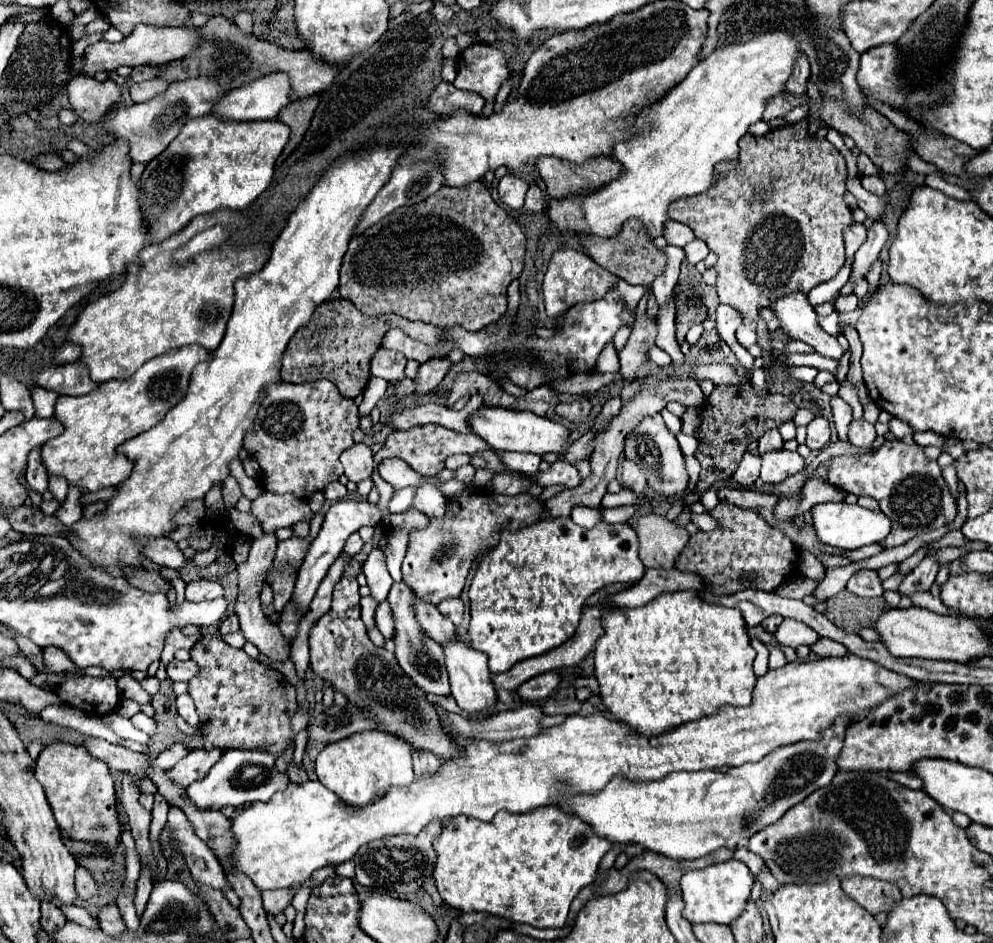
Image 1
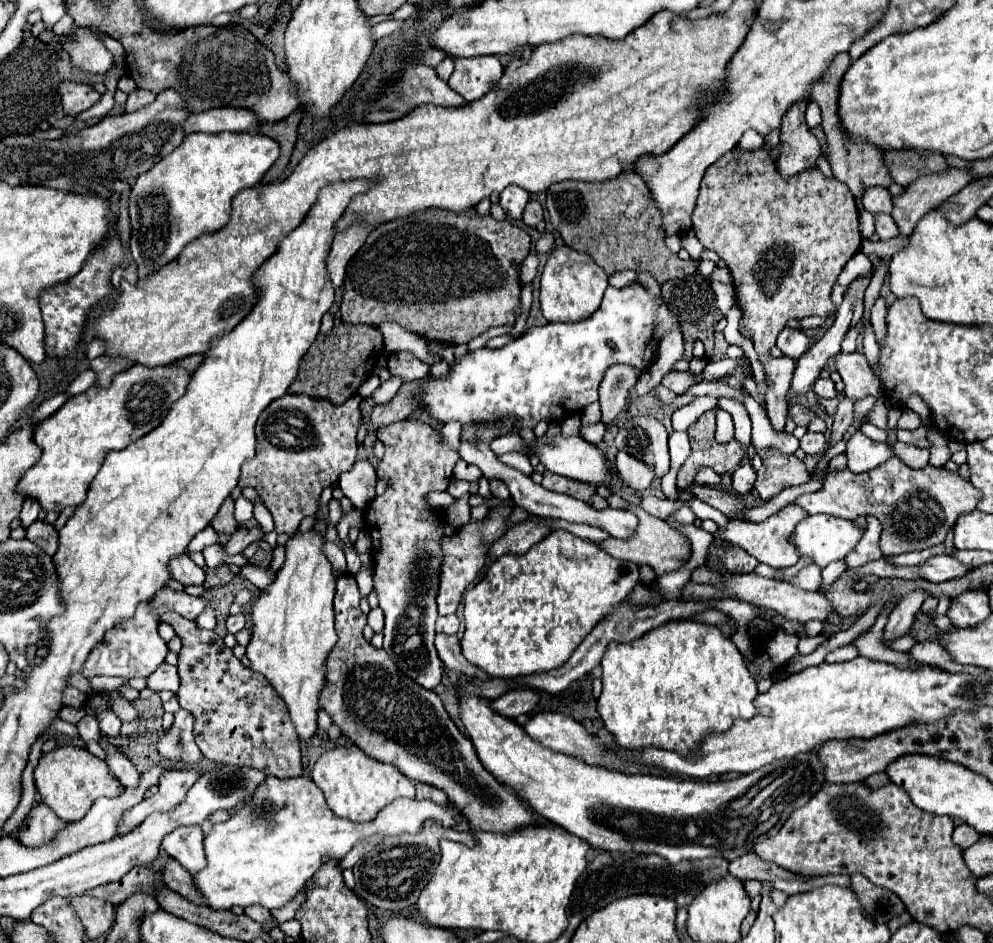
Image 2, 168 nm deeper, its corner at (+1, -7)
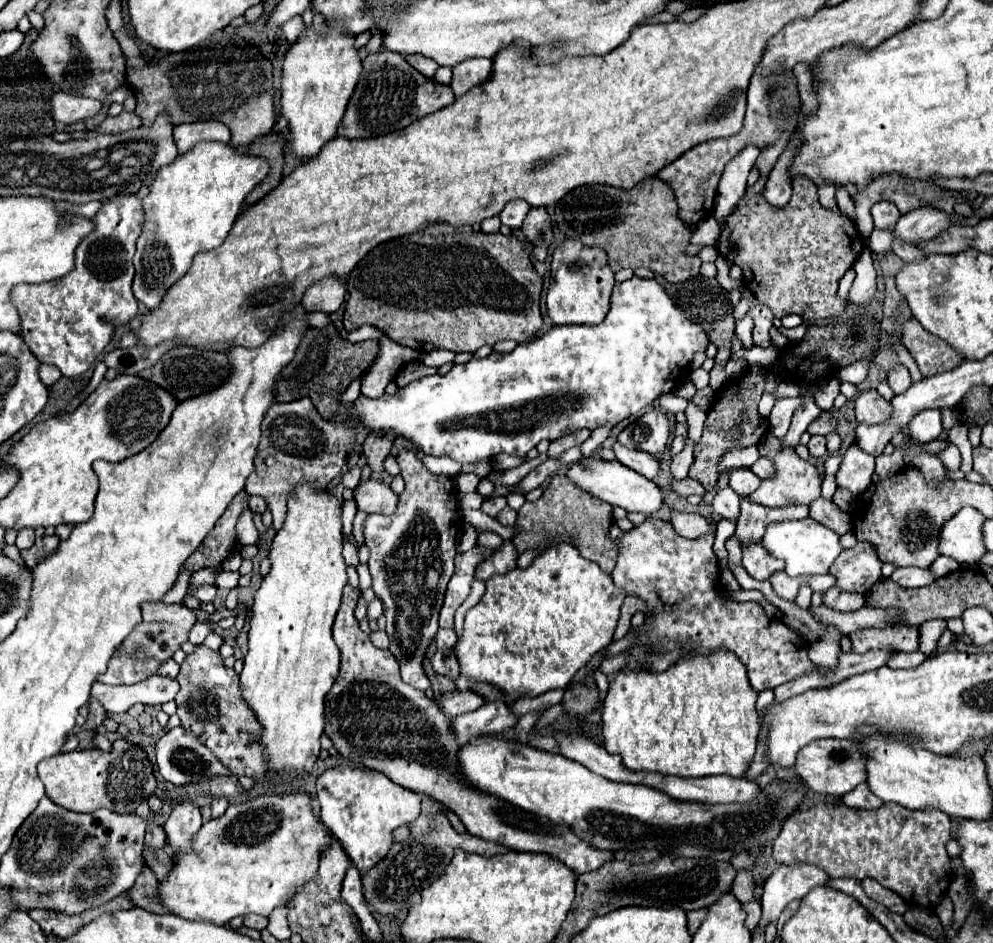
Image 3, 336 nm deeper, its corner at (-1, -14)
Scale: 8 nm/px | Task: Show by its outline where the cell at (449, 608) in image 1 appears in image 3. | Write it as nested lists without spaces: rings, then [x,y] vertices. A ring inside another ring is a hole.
[[[440,628],[438,630],[438,634],[436,634],[436,646],[438,646],[438,650],[440,648],[452,648],[452,646],[456,646],[456,642],[458,642],[458,638],[456,638],[452,628]]]

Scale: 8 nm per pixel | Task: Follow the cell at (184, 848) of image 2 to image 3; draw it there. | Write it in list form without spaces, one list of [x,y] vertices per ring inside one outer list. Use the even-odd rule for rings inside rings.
[[[190,802],[176,804],[174,812],[170,814],[168,822],[164,824],[164,830],[168,836],[168,846],[172,846],[172,850],[176,854],[190,852],[190,844],[200,826],[202,826],[202,816],[200,816],[198,806],[190,804]]]

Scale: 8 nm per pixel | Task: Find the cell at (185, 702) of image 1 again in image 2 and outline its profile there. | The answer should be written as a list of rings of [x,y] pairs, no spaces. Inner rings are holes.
[[[180,709],[174,715],[174,723],[168,729],[168,733],[164,733],[156,743],[158,755],[162,759],[182,763],[182,765],[198,763],[204,755],[200,753],[198,745],[194,743],[192,725],[194,725],[194,717],[188,711]]]

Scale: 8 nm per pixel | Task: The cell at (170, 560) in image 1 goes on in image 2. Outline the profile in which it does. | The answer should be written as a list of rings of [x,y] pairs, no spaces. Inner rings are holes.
[[[182,555],[176,561],[172,561],[170,573],[182,585],[202,585],[204,583],[204,569],[200,569],[188,555]]]

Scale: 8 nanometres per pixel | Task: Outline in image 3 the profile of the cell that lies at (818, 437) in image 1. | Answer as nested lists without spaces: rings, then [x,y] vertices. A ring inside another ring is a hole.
[[[812,436],[810,442],[808,442],[808,450],[810,450],[810,456],[814,456],[814,458],[824,456],[826,454],[826,440],[824,440],[824,436]]]

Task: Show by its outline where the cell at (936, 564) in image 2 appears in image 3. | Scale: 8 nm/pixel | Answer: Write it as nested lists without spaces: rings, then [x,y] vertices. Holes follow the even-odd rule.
[[[896,568],[890,576],[902,588],[922,588],[924,584],[936,582],[936,576],[930,568]]]

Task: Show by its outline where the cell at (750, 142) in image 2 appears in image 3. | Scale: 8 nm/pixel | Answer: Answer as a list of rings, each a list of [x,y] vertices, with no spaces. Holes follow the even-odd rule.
[[[746,146],[738,156],[734,156],[730,164],[726,164],[722,180],[718,184],[718,196],[714,206],[714,218],[718,222],[722,222],[724,216],[728,216],[734,210],[736,202],[746,192],[746,178],[750,168],[756,164],[758,154],[760,150],[756,146]]]

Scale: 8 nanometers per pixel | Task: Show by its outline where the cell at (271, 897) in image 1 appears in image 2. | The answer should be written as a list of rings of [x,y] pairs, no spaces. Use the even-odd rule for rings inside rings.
[[[252,905],[252,907],[246,907],[244,913],[248,913],[248,917],[252,917],[254,921],[258,923],[264,923],[268,917],[270,917],[270,911],[264,909],[262,905]]]

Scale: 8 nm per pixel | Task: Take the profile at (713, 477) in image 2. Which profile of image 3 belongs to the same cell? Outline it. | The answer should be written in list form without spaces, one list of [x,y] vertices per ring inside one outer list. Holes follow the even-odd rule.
[[[726,486],[716,492],[712,506],[720,516],[728,520],[736,520],[740,514],[740,496],[730,486]]]

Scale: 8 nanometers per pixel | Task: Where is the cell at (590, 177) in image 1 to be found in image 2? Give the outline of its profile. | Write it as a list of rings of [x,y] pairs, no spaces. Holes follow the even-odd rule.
[[[632,169],[620,173],[620,177],[604,183],[586,183],[586,181],[562,181],[548,189],[548,201],[546,201],[550,223],[552,227],[562,235],[564,243],[570,245],[576,251],[588,253],[604,271],[606,275],[612,275],[622,269],[634,269],[648,271],[656,277],[656,281],[664,283],[670,279],[692,275],[698,269],[698,261],[688,259],[682,261],[676,253],[672,253],[664,245],[664,227],[662,227],[662,215],[656,203],[652,201],[652,195],[648,191],[648,185],[640,179],[640,175]]]

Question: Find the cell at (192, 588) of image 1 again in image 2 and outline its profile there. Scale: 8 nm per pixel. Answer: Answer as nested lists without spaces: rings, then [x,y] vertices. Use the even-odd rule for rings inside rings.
[[[164,587],[152,597],[150,605],[158,619],[164,611],[174,611],[186,619],[196,619],[204,611],[206,601],[202,597],[192,597],[184,591],[172,591],[170,587]]]

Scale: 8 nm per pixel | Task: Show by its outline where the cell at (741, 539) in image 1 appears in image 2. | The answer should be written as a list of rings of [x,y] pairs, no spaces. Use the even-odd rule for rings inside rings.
[[[710,547],[710,553],[708,553],[716,563],[722,563],[728,571],[734,571],[734,573],[750,573],[758,561],[754,557],[750,557],[748,553],[744,553],[742,549],[738,547],[730,547],[728,551],[726,549],[718,549],[718,547]]]

